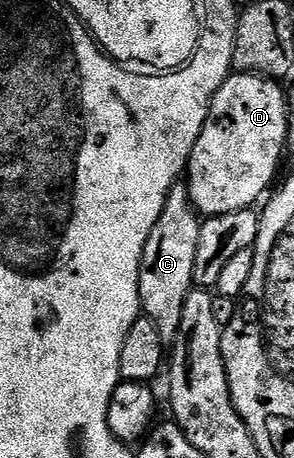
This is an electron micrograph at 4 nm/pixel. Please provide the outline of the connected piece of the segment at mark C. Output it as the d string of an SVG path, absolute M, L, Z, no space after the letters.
M185 183L175 184L152 234L148 234L140 269L141 311L145 319L160 330L164 342L173 342L176 338L180 330L180 314L184 314L184 302L194 288L194 259L201 229L202 220L190 200L190 189Z

